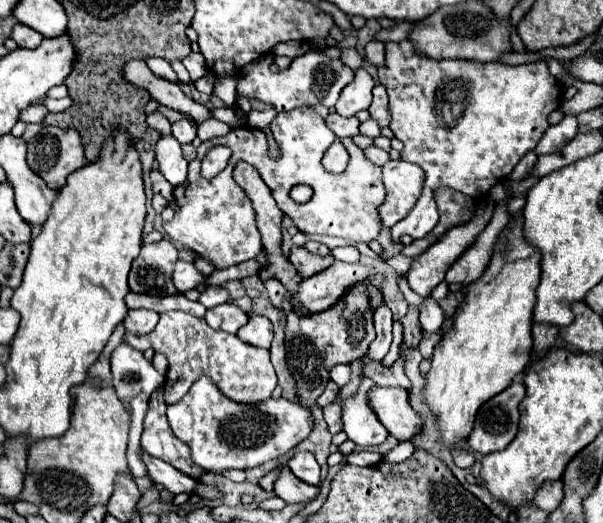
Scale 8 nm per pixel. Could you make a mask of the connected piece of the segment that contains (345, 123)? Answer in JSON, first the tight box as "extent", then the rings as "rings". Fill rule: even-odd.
{"extent":[325,113,359,139],"rings":[[[329,113],[325,123],[339,139],[355,137],[359,133],[359,119],[357,117],[341,117],[339,113]]]}

